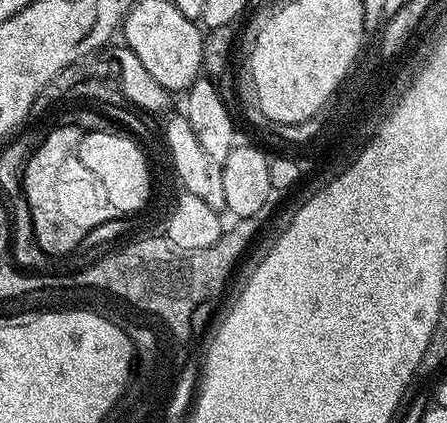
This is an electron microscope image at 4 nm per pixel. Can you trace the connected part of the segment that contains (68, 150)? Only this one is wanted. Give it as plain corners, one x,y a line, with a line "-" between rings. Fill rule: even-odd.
70,123
49,130
36,144
23,172
23,194
31,212
35,237
41,245
51,245
57,255
77,248
93,228
114,219
102,181
79,158
83,134
84,130

